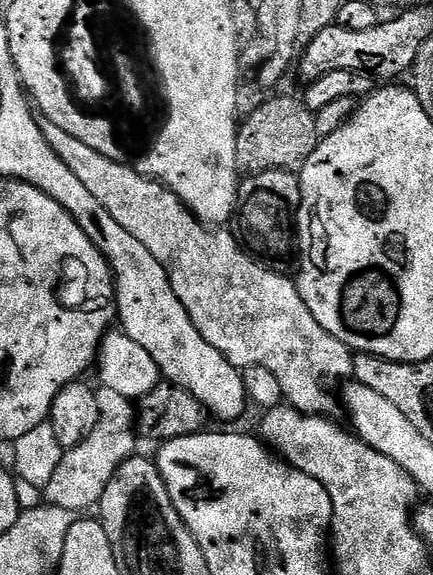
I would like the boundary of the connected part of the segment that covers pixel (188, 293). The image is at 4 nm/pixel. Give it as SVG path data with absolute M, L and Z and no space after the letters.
M41 121L39 125L41 136L62 164L82 182L90 196L94 196L94 200L98 200L98 204L102 204L102 208L106 208L106 212L110 212L110 216L114 216L114 220L118 220L118 224L122 224L122 228L126 228L126 232L130 232L130 236L134 236L134 240L138 240L138 244L142 244L146 252L150 252L150 256L154 256L154 260L168 273L174 296L178 296L194 328L198 328L202 340L206 340L210 348L218 348L218 352L222 352L222 356L231 366L257 366L274 372L274 376L278 376L278 384L282 384L284 402L300 413L335 415L338 398L328 391L328 382L339 383L353 377L354 354L346 344L342 344L342 340L330 336L330 332L326 332L326 328L322 328L322 324L314 320L310 308L306 308L302 300L300 289L291 277L283 278L279 269L261 266L237 242L231 229L216 229L195 218L192 211L184 207L182 199L162 183L155 182L152 178L140 177L122 164L112 162L110 158L82 144L80 140L74 140L54 124Z

